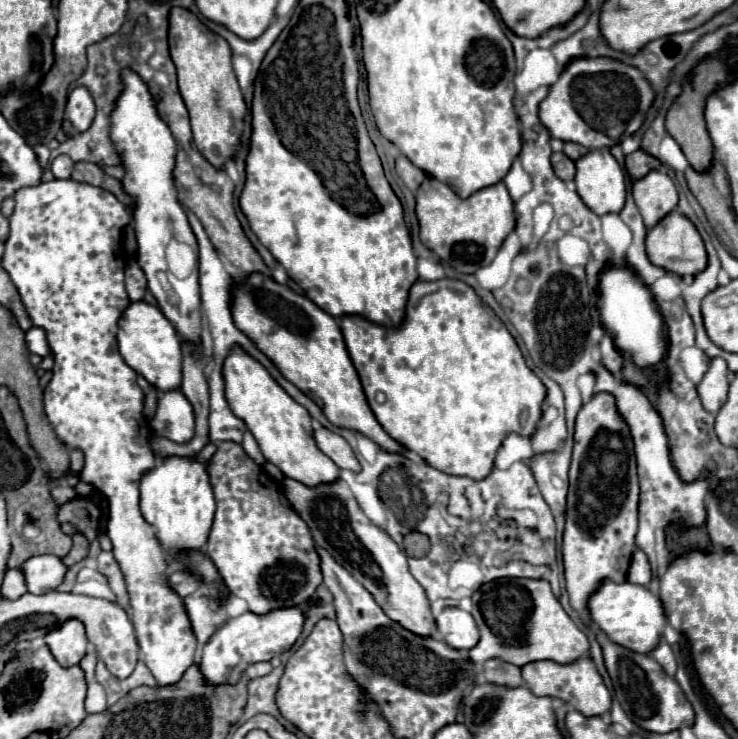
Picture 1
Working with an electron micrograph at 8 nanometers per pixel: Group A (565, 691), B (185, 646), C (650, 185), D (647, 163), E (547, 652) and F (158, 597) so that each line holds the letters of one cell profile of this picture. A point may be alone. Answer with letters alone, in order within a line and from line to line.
A
B F
C
D
E

